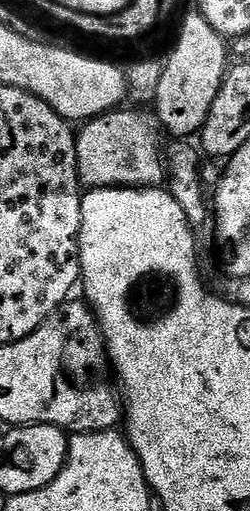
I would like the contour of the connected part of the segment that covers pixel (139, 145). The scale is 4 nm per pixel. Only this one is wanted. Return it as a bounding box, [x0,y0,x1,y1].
[76,109,167,188]

